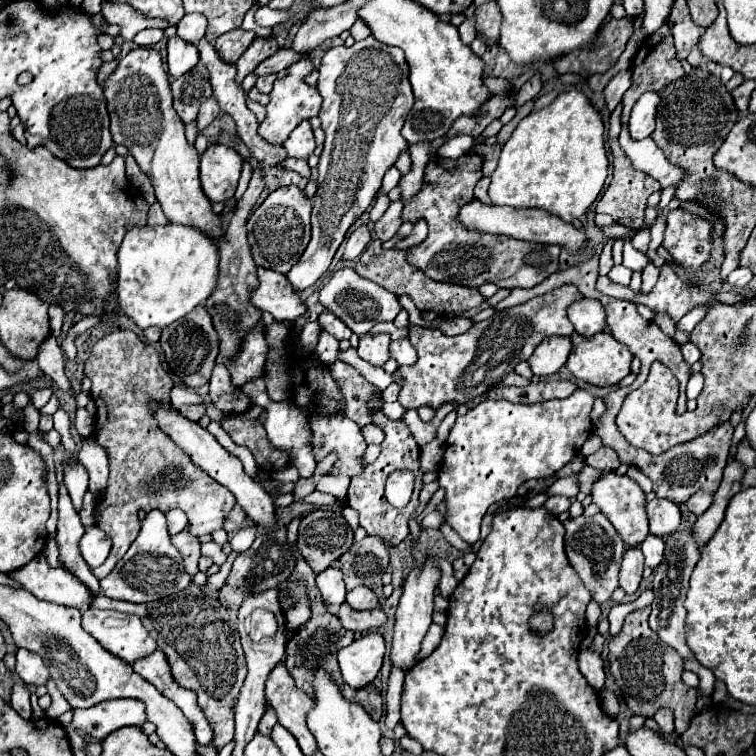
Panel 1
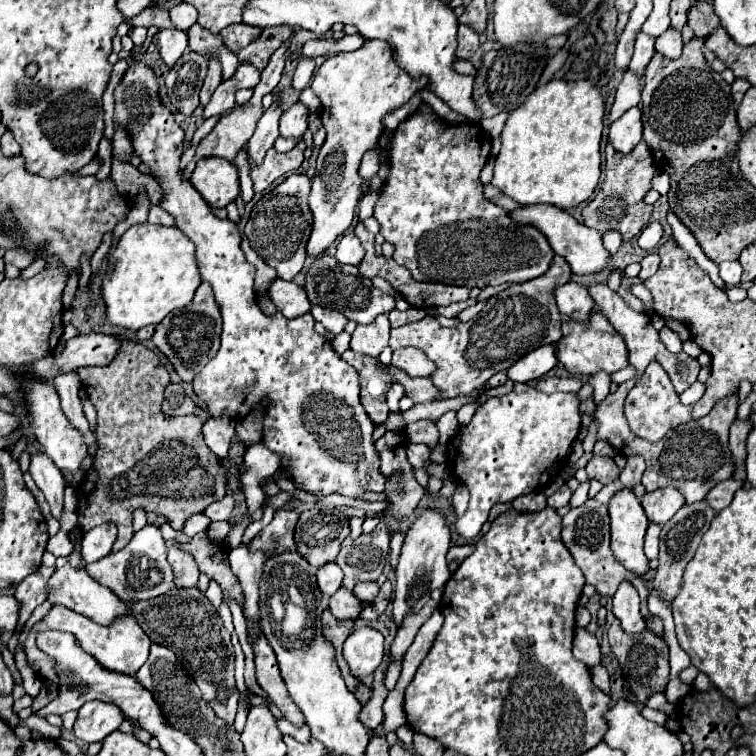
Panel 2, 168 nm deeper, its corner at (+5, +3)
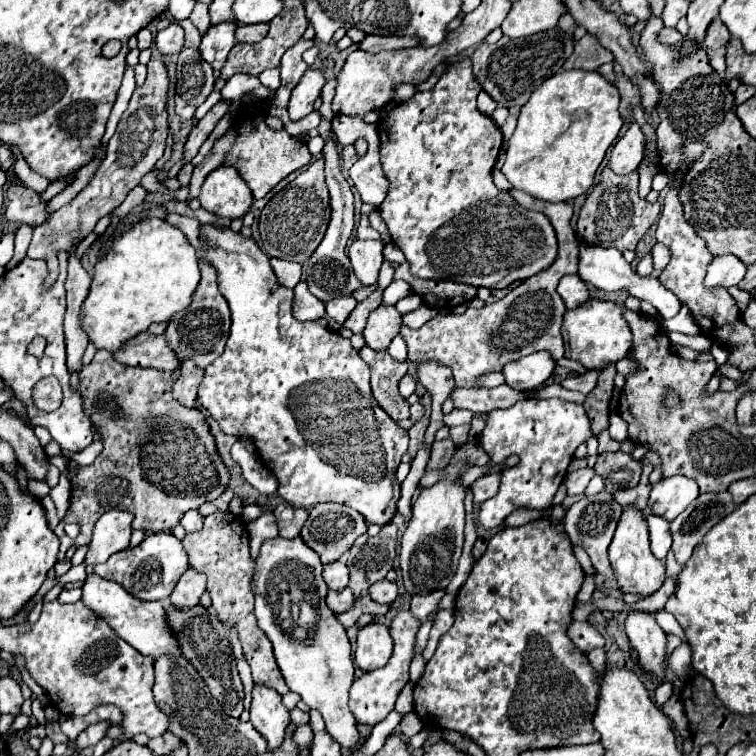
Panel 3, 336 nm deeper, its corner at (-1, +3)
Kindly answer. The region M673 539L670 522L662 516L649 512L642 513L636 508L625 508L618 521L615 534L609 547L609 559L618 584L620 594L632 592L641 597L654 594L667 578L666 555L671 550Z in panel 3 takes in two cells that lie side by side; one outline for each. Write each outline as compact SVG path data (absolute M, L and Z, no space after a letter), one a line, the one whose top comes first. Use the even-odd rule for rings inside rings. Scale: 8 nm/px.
M636 508L624 509L609 547L609 559L615 575L615 585L618 584L620 594L632 592L640 594L641 597L649 597L667 578L665 561L658 560L652 554L645 513Z
M645 512L647 533L650 539L650 548L655 558L665 561L668 551L671 550L673 539L670 531L670 522L662 516Z

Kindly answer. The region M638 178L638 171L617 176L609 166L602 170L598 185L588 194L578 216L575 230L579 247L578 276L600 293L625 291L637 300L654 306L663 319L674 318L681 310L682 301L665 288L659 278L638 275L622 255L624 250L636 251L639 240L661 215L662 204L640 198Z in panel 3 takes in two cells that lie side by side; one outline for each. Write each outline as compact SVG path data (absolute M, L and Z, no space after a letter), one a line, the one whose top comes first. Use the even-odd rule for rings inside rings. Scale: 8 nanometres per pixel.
M609 166L602 170L598 185L588 194L578 216L575 233L579 242L603 249L614 248L620 253L624 250L636 251L639 240L657 223L662 205L658 201L650 203L640 198L638 178L638 171L617 176Z
M579 241L577 243L579 247L578 276L582 278L582 281L586 285L595 287L600 293L619 293L625 291L637 300L643 300L654 306L658 311L657 314L660 314L663 319L674 318L680 312L682 301L671 290L665 288L659 278L638 275L637 271L632 270L630 263L626 262L619 250L615 250L614 248L603 249L601 246L583 245Z

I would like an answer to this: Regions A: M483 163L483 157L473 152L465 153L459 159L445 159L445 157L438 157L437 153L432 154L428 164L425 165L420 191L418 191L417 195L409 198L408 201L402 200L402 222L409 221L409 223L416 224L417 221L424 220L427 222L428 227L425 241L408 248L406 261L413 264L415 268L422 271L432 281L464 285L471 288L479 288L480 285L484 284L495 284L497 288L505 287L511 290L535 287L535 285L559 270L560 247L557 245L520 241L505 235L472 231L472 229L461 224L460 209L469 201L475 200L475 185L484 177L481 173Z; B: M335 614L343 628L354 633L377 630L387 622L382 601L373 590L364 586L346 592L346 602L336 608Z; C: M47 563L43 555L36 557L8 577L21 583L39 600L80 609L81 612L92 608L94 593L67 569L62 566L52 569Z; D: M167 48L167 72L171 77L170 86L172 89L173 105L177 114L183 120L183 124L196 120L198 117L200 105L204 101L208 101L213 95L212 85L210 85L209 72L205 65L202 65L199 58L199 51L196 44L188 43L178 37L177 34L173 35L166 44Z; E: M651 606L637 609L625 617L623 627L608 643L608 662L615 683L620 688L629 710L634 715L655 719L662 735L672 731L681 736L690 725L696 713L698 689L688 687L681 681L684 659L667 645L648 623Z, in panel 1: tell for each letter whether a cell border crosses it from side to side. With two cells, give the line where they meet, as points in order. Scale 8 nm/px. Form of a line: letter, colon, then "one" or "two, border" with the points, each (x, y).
A: one
B: two, border (345, 602), (359, 610), (366, 610), (381, 605)
C: one
D: two, border (199, 62), (177, 78), (171, 79)
E: two, border (653, 717), (652, 715), (661, 706), (667, 707), (673, 714), (674, 730)

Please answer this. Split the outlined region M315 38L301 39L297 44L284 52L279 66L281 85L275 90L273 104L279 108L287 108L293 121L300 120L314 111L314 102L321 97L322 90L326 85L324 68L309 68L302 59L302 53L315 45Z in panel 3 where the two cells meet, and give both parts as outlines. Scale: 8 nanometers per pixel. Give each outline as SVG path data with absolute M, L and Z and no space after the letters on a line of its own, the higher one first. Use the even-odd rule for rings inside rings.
M301 39L284 52L279 66L281 85L275 90L273 100L273 104L279 108L287 108L292 90L308 70L308 64L302 59L302 53L315 45L314 39Z
M308 67L292 90L287 106L291 120L300 120L314 111L314 102L321 97L327 82L324 70L323 67Z

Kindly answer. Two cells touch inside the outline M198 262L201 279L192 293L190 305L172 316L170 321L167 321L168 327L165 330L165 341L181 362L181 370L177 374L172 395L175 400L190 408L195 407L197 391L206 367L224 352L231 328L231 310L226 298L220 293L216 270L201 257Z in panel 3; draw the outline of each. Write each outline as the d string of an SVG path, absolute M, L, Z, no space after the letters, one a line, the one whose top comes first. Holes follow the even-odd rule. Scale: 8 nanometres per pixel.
M201 257L198 262L201 272L200 283L192 293L190 305L184 310L176 312L170 321L167 321L165 341L177 354L180 362L193 360L197 362L197 365L206 369L224 352L231 328L231 310L229 310L226 298L220 293L215 268Z
M193 360L181 362L181 370L172 389L175 400L182 405L193 408L197 400L197 391L205 373L204 367L197 365Z

